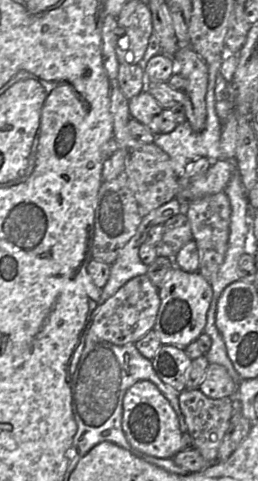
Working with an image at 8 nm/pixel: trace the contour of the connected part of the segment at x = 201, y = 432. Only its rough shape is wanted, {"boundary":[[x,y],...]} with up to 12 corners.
{"boundary":[[179,393],[188,433],[208,465],[233,414],[233,398]]}

